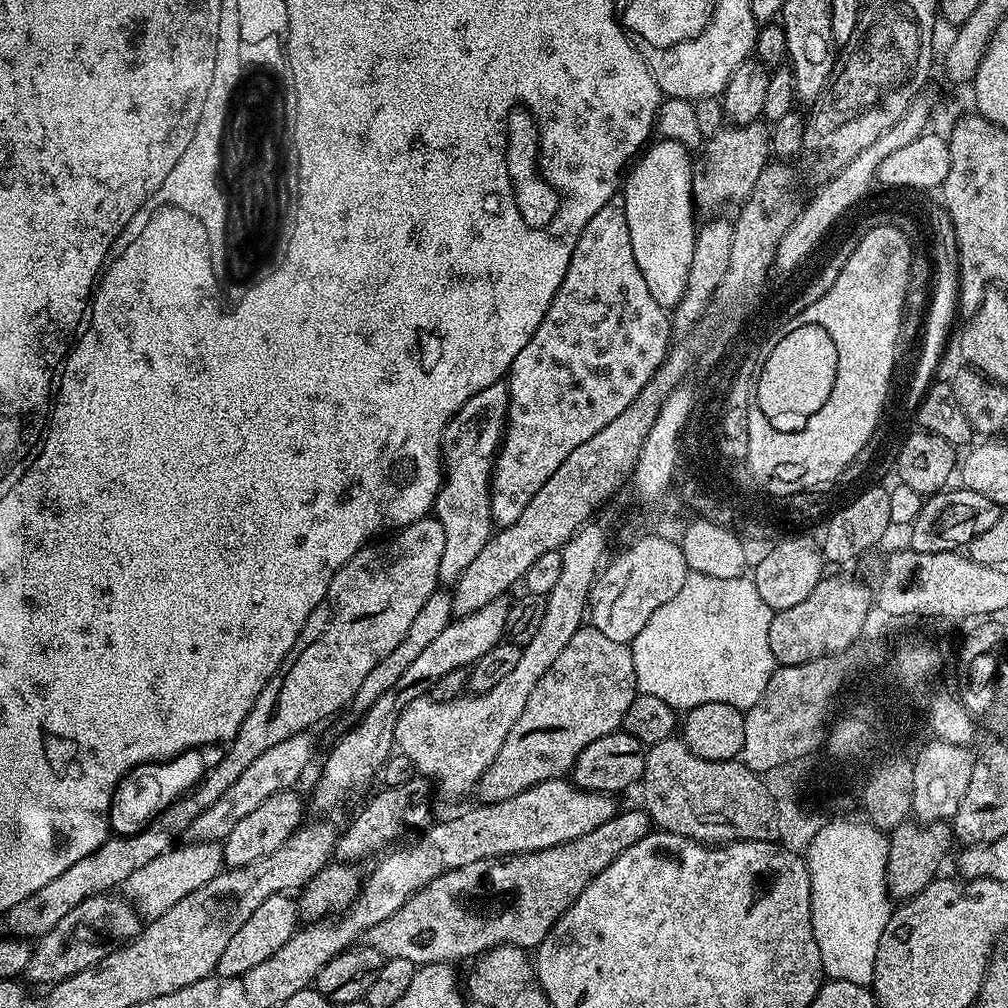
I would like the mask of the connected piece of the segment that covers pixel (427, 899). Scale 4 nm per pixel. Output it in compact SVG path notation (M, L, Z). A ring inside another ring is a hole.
M636 806L629 812L617 811L598 830L590 830L590 834L582 834L582 838L574 838L570 842L562 842L558 846L550 846L546 850L523 852L517 856L502 856L499 860L483 860L470 862L470 866L458 866L458 870L444 872L434 878L422 890L418 890L390 918L378 922L366 933L367 947L373 948L384 960L406 958L406 962L417 966L422 964L439 964L447 961L448 956L464 958L479 957L490 948L503 944L513 944L515 948L534 950L546 938L546 934L554 926L554 922L568 907L575 902L578 894L589 882L618 854L630 850L634 842L647 836L650 831L650 817L643 807Z

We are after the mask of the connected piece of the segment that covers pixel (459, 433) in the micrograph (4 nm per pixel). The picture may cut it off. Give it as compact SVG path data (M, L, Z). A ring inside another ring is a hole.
M501 382L486 386L465 402L452 415L442 437L442 483L434 505L435 519L446 530L446 546L442 550L442 562L438 566L440 584L451 586L474 562L482 546L494 535L494 521L490 510L492 489L492 465L508 418L508 385Z

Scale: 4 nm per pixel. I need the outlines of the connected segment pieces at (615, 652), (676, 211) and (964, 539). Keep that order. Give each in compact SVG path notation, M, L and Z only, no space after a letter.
M581 626L566 642L566 650L542 674L538 686L526 698L526 710L518 714L518 722L506 734L502 750L480 775L474 789L475 795L480 795L479 803L502 802L536 784L571 773L578 754L590 742L598 742L623 725L626 710L637 695L631 647L606 638L602 630Z
M663 138L657 141L631 165L622 184L622 195L626 222L630 222L634 262L638 262L638 270L642 270L642 278L646 278L650 294L654 294L654 302L666 310L672 310L684 299L690 261L694 259L698 231L698 220L692 217L694 160L688 157L691 156L689 149L678 142Z
M956 486L953 492L948 491L941 490L925 499L918 518L910 526L911 551L922 554L954 552L963 549L974 538L978 538L978 534L990 530L990 526L998 522L1001 509L992 500L963 486Z

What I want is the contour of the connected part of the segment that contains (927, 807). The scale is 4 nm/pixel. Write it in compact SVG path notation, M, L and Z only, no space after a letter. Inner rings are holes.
M929 739L920 745L912 760L914 794L911 815L926 824L951 822L958 814L958 806L962 806L962 798L966 798L966 786L970 786L974 752L952 740Z

